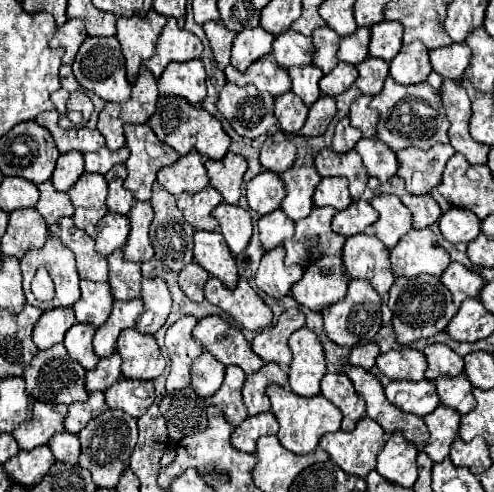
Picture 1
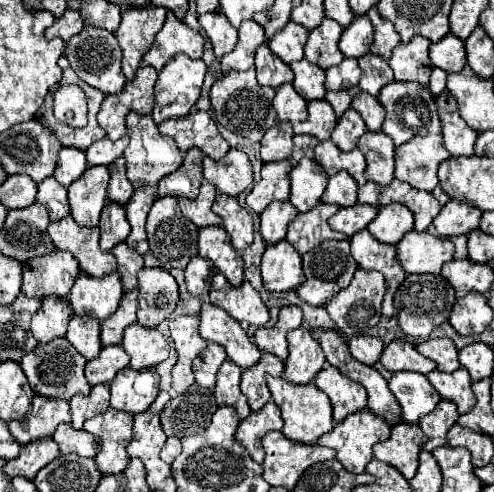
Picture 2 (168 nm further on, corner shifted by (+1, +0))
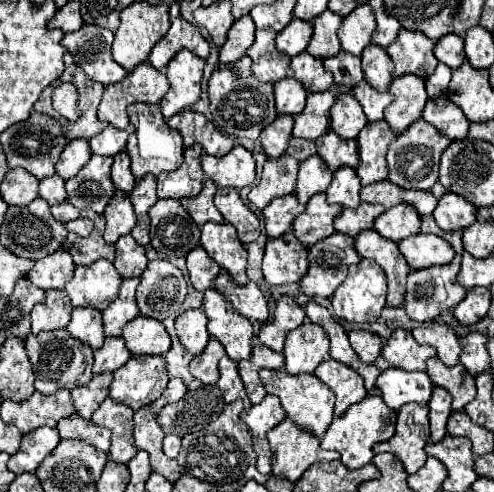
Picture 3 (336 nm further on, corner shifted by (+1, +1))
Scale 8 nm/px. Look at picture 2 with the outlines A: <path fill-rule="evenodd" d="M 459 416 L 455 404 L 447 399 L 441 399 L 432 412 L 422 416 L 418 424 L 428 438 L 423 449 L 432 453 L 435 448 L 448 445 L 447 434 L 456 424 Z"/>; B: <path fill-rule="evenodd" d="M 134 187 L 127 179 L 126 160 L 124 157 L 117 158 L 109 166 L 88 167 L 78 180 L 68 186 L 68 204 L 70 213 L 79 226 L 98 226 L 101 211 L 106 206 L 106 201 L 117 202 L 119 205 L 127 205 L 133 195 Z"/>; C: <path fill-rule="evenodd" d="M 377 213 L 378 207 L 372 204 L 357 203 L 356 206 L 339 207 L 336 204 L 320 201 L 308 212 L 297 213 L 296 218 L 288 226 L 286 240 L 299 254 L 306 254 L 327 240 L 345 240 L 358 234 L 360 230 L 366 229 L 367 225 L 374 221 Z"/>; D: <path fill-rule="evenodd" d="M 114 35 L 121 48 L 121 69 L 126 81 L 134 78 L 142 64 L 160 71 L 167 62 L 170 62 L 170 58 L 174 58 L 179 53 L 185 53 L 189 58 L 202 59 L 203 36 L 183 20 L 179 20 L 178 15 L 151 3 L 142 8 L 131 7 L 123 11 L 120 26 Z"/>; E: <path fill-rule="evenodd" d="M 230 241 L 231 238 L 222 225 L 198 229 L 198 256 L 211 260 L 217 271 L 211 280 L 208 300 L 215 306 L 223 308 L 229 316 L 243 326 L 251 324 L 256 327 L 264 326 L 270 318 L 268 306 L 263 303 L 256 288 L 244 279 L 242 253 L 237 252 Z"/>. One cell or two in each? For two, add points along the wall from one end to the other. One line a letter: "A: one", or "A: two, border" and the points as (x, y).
A: one
B: two, border (108, 166), (109, 178), (106, 185), (108, 200)
C: two, border (340, 207), (329, 219), (328, 224), (332, 229), (344, 233), (347, 238)
D: two, border (167, 11), (164, 23), (154, 35), (150, 48), (142, 56), (141, 61), (143, 63)
E: two, border (217, 272), (220, 272), (233, 285), (238, 285), (245, 280)

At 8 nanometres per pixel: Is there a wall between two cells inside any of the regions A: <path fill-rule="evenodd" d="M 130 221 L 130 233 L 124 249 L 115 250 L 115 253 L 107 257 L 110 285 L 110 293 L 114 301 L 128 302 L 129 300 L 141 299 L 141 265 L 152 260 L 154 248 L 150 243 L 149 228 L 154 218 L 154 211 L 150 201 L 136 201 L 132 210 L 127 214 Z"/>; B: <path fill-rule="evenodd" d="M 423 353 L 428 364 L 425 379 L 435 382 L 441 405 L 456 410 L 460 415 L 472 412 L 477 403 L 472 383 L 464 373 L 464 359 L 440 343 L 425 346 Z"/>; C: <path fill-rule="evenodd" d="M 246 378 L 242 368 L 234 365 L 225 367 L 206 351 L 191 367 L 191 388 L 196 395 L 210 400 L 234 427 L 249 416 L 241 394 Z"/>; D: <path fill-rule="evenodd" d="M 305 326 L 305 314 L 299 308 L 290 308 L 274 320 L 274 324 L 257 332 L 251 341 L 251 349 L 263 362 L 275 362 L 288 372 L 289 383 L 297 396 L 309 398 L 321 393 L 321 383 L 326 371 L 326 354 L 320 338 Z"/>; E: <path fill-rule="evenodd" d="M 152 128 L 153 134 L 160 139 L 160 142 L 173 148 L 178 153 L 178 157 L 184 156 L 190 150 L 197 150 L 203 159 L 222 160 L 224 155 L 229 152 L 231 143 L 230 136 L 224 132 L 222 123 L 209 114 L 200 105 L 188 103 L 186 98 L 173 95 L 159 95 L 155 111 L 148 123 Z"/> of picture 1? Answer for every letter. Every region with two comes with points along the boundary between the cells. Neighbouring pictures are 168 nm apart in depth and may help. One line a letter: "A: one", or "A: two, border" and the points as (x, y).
A: two, border (123, 249), (122, 255), (127, 260), (135, 261), (140, 265)
B: two, border (463, 373), (454, 376), (440, 375), (435, 381)
C: two, border (225, 367), (222, 383), (211, 396), (211, 399)
D: two, border (303, 327), (296, 329), (288, 338), (287, 343), (292, 354), (288, 371)
E: one

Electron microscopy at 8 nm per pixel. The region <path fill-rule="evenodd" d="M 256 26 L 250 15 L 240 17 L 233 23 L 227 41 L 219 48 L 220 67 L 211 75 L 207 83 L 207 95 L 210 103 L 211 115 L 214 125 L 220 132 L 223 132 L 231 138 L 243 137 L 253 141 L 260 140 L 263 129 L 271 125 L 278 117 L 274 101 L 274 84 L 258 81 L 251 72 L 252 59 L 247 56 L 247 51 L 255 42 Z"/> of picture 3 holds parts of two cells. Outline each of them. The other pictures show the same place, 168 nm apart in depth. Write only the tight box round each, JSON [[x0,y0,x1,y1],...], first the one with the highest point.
[[219,15,256,66],[207,55,278,140]]

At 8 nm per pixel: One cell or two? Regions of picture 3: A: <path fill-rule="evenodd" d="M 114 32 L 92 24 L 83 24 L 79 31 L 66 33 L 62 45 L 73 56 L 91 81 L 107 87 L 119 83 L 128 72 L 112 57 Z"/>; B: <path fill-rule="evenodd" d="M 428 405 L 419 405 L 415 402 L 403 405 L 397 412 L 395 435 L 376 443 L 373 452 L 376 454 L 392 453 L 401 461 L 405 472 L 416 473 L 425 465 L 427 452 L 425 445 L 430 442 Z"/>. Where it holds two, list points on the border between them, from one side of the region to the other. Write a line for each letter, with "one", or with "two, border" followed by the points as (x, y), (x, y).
A: one
B: one

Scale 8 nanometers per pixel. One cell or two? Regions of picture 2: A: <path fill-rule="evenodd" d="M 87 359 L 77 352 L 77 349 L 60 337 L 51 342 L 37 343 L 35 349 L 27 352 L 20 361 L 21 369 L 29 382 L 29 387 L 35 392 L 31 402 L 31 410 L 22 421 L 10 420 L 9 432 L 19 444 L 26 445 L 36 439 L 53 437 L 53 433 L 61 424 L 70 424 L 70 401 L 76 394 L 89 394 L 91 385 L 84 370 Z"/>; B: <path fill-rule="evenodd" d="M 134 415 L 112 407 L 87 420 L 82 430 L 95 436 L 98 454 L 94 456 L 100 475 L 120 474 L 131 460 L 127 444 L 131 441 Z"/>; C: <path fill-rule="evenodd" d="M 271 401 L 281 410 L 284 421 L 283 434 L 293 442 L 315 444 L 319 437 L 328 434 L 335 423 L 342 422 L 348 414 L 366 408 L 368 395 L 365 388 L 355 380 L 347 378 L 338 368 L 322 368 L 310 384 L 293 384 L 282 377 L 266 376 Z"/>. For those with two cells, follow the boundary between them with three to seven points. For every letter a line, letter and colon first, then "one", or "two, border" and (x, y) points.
A: two, border (35, 395), (58, 397), (69, 401)
B: one
C: two, border (313, 381), (330, 401), (332, 407), (331, 415), (336, 422)

